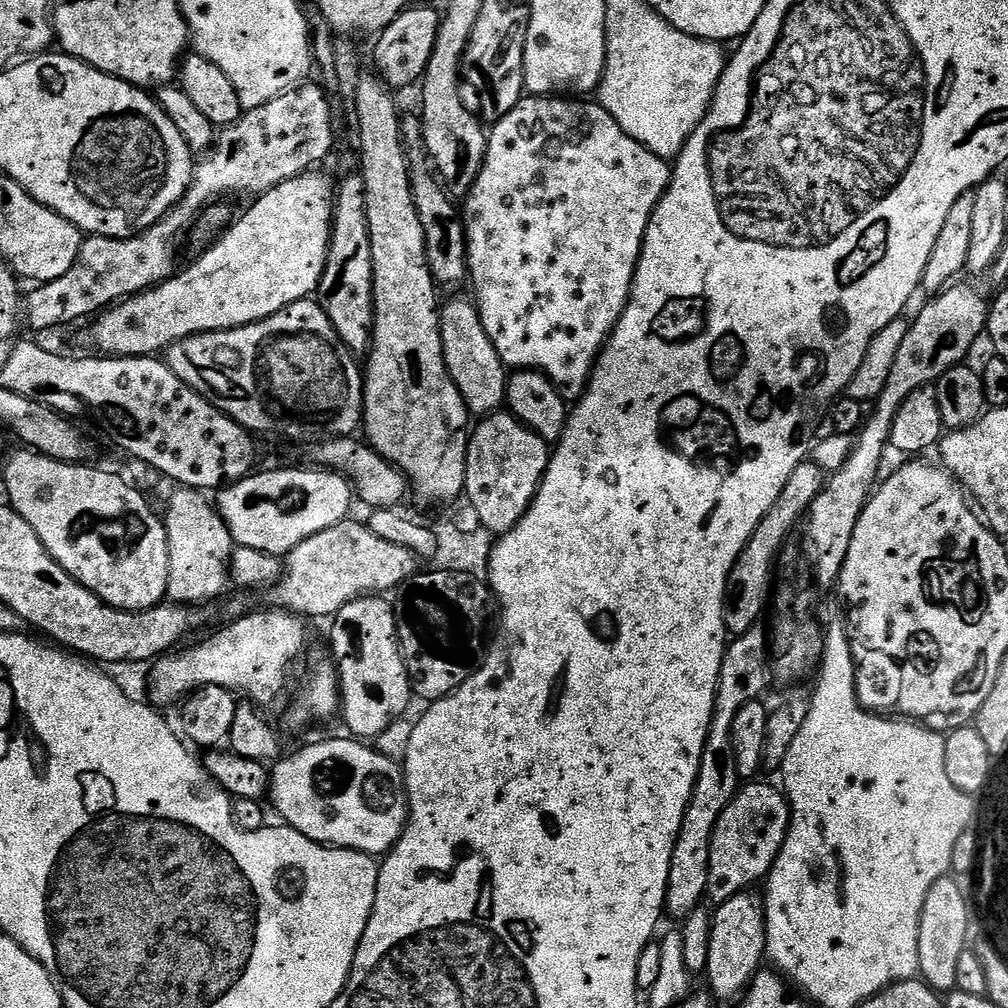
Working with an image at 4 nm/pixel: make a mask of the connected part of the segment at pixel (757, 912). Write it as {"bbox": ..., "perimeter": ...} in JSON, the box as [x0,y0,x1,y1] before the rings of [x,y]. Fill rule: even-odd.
{"bbox":[706,890,768,1001],"perimeter":[[[752,890],[740,892],[734,898],[730,898],[725,904],[719,905],[719,907],[717,907],[715,911],[712,912],[712,929],[710,930],[710,958],[708,959],[706,977],[708,976],[709,984],[707,984],[707,987],[710,989],[713,997],[715,997],[717,1001],[732,999],[735,1001],[737,998],[743,997],[744,993],[748,990],[749,984],[751,984],[752,980],[755,978],[757,972],[761,971],[763,964],[760,963],[765,963],[768,943],[766,942],[766,918],[764,917],[764,902],[759,895],[755,896],[754,893],[755,891]]]}

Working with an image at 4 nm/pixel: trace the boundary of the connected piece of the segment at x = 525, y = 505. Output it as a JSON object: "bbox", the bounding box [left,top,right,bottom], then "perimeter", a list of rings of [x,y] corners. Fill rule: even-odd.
{"bbox":[463,410,550,534],"perimeter":[[[508,410],[485,416],[477,424],[480,425],[471,429],[468,438],[463,495],[468,496],[467,503],[478,510],[485,533],[503,534],[514,527],[531,506],[548,469],[550,444]]]}

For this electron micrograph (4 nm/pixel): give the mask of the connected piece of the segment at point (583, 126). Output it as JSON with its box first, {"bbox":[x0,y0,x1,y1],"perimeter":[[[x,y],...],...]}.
{"bbox":[462,95,672,402],"perimeter":[[[525,95],[524,99],[518,102],[518,106],[510,110],[510,114],[491,125],[487,133],[488,149],[484,155],[484,165],[474,186],[462,200],[462,223],[464,239],[468,242],[470,285],[472,284],[473,290],[476,291],[474,300],[482,318],[482,326],[486,326],[490,342],[494,342],[494,350],[498,350],[498,358],[502,358],[505,369],[531,370],[550,378],[550,382],[555,384],[561,396],[569,402],[575,402],[583,396],[588,380],[592,377],[592,369],[596,367],[596,359],[603,352],[609,336],[626,310],[648,223],[672,180],[669,161],[646,150],[646,146],[630,138],[630,134],[626,134],[626,130],[622,130],[622,126],[614,122],[614,118],[599,102],[584,103],[588,102],[580,98]]]}

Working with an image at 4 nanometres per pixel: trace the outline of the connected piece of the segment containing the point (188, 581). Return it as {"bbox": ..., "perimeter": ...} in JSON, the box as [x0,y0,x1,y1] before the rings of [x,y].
{"bbox":[163,486,234,606],"perimeter":[[[183,486],[175,489],[177,492],[168,500],[168,513],[163,513],[164,529],[168,535],[170,550],[170,578],[168,579],[169,601],[189,606],[199,605],[199,600],[216,600],[227,588],[230,588],[230,565],[234,545],[232,535],[226,522],[217,512],[215,503],[207,500],[203,491]]]}

